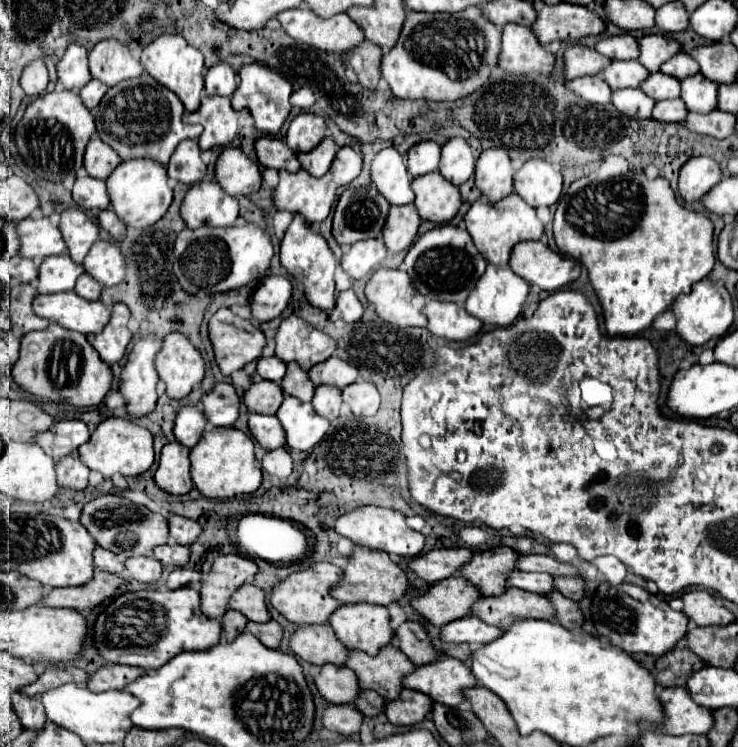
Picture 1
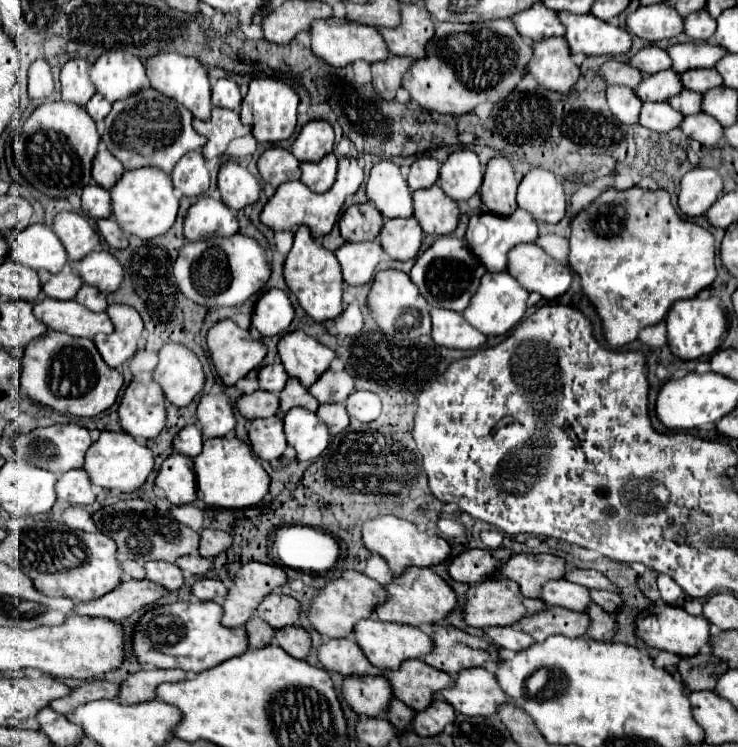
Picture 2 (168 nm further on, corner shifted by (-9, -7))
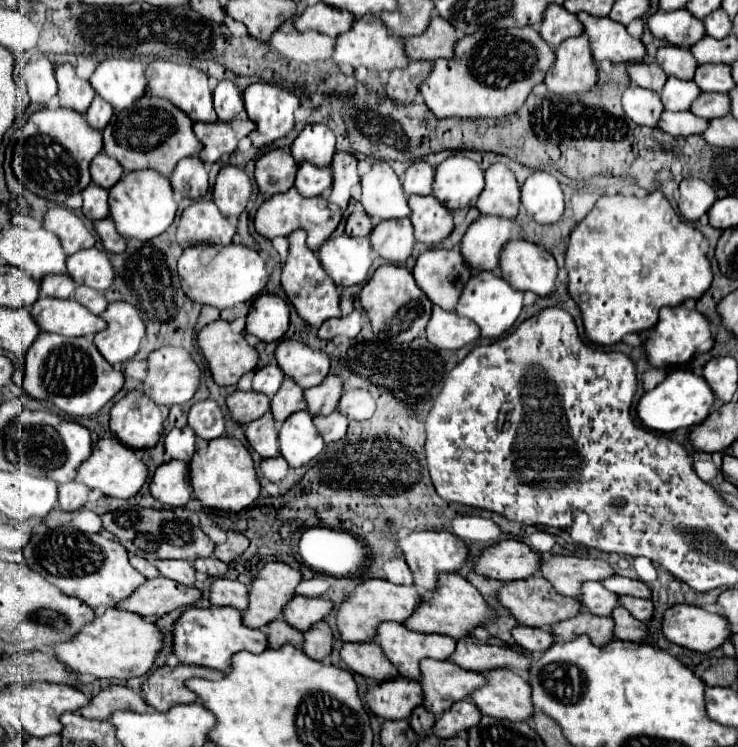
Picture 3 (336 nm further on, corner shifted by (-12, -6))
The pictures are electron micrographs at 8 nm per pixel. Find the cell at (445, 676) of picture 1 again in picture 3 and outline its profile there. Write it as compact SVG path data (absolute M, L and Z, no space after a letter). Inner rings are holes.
M490 669L482 673L486 685L472 691L470 699L482 715L510 721L526 721L534 713L528 681L508 669Z

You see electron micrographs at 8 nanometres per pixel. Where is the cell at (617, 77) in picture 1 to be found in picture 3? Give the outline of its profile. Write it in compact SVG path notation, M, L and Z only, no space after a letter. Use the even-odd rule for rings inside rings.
M668 77L666 85L662 87L662 91L658 95L662 99L664 109L688 111L688 107L692 105L692 99L696 99L696 95L700 95L700 87L696 87L696 83L692 83L692 81Z

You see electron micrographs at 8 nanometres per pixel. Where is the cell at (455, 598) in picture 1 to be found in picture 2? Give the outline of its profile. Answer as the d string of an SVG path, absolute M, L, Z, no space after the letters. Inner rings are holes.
M491 578L469 588L463 618L469 626L477 626L477 628L513 626L517 624L517 620L521 620L521 616L529 616L529 612L541 612L541 608L547 608L547 604L543 600L521 596L517 582L507 580L507 578Z

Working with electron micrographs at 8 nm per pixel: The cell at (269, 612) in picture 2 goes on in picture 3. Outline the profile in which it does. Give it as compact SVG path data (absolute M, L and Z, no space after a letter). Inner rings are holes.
M296 595L294 599L290 599L290 603L284 607L282 611L282 619L292 625L298 631L308 629L312 623L322 621L332 609L332 601L322 599L322 597L302 597Z

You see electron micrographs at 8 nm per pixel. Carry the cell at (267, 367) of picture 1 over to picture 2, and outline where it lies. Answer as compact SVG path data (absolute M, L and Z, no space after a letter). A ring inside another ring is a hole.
M269 364L269 366L263 366L259 370L259 386L267 392L273 392L273 394L279 394L283 388L285 388L285 382L287 382L287 372L281 364Z

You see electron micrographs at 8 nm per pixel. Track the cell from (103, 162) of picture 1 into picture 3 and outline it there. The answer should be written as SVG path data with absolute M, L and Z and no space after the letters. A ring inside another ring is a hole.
M98 153L92 163L90 163L90 173L92 173L92 181L104 189L110 189L114 183L118 183L118 179L122 177L122 167L116 159L108 157L106 153Z

